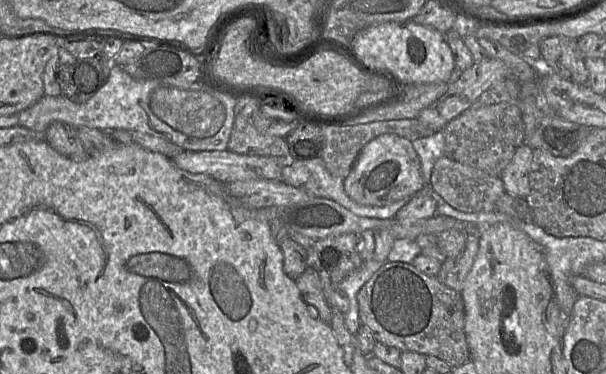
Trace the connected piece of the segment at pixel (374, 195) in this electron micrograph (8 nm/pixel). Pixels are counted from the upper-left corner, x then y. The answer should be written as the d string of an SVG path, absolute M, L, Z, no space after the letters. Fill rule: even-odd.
M382 134L361 150L350 174L344 179L347 195L366 206L387 206L403 198L411 198L425 186L421 162L411 141L396 134Z

